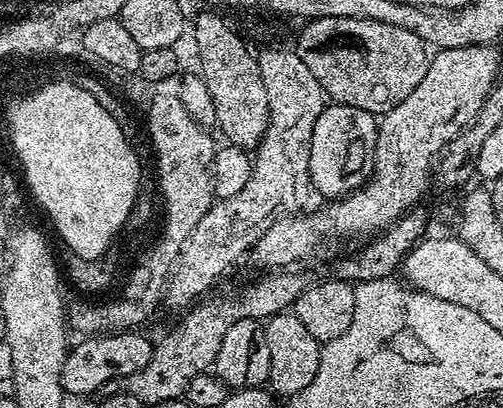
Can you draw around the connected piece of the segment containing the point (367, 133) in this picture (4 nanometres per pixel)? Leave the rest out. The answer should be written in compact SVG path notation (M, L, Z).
M335 102L325 106L318 121L314 121L314 133L310 137L310 181L315 194L317 191L331 201L357 191L372 178L377 126L377 116L370 112Z

